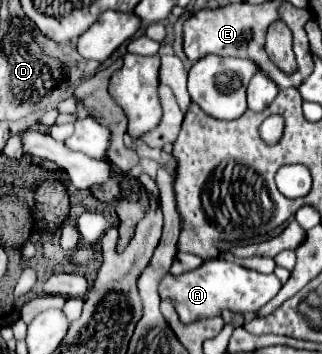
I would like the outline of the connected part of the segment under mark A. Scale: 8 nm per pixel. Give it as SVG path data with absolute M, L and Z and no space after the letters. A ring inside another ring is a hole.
M210 259L204 261L202 267L182 273L178 277L168 275L160 283L160 295L162 299L172 299L176 303L176 311L180 315L182 323L192 323L202 317L214 317L220 315L222 309L248 313L258 311L262 305L266 305L278 291L282 283L274 273L264 275L256 273L252 269L244 269L236 263L228 263L224 259Z

